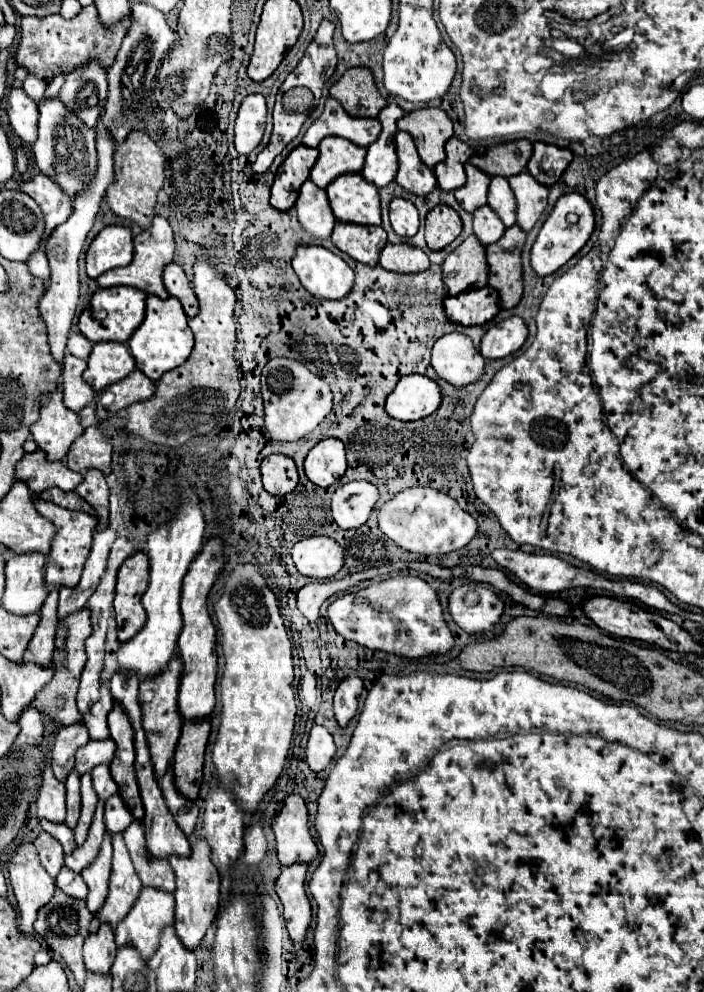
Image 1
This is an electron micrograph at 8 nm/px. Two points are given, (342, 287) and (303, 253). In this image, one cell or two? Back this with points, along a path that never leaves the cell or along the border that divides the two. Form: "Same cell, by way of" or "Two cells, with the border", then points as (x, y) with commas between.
Same cell, by way of (328, 274)

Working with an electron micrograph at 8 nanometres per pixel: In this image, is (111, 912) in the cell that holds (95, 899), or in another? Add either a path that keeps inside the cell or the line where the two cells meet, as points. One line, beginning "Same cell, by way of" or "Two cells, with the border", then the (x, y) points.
Two cells, with the border (94, 915), (103, 907), (103, 904), (106, 902), (107, 899), (108, 881), (111, 875), (112, 868), (112, 835)

